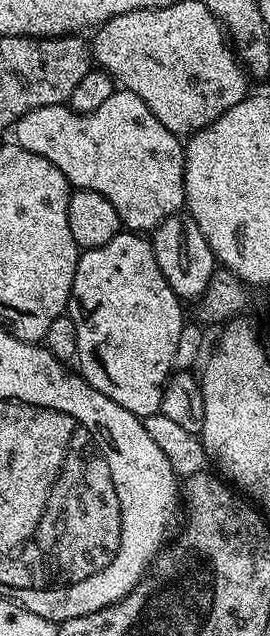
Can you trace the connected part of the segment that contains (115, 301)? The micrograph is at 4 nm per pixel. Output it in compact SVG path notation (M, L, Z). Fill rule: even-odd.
M122 232L115 235L111 240L107 240L107 244L103 244L99 248L81 250L67 307L67 317L75 324L75 336L79 336L79 348L75 362L76 365L81 365L79 367L81 377L92 384L96 390L103 392L103 396L115 400L115 404L119 404L119 408L127 408L127 412L131 412L137 418L144 420L152 414L160 414L165 380L174 369L173 361L175 360L175 348L179 344L179 332L187 325L187 318L181 315L181 306L183 306L182 299L177 297L177 293L173 291L171 284L167 284L163 272L159 272L159 260L155 260L153 243L148 237L137 232Z

